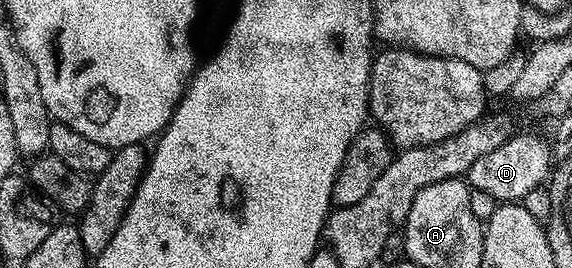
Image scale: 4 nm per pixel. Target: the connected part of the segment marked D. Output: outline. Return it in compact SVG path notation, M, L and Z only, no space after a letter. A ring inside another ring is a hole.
M520 133L509 137L502 147L474 159L466 174L466 181L472 189L486 191L498 203L520 203L529 191L541 188L549 180L553 168L552 149L540 137L532 133ZM549 168L549 169L548 169Z

